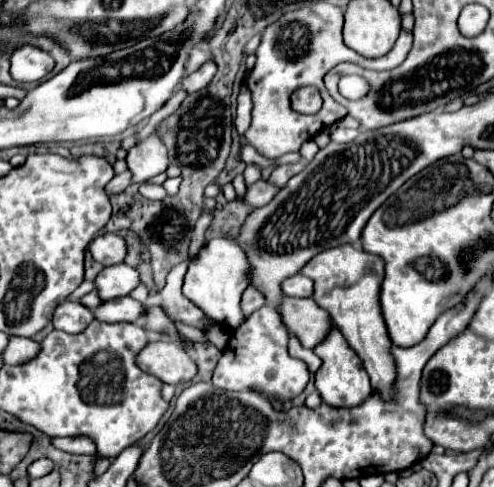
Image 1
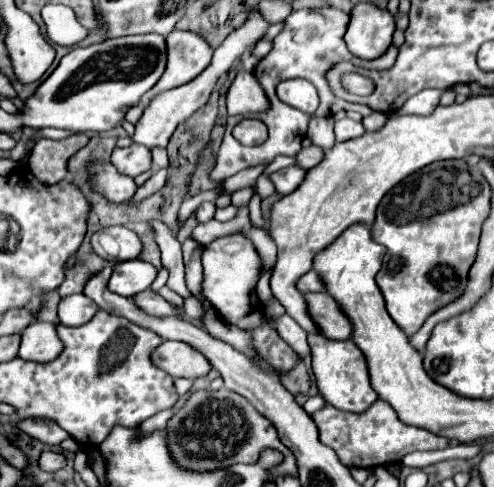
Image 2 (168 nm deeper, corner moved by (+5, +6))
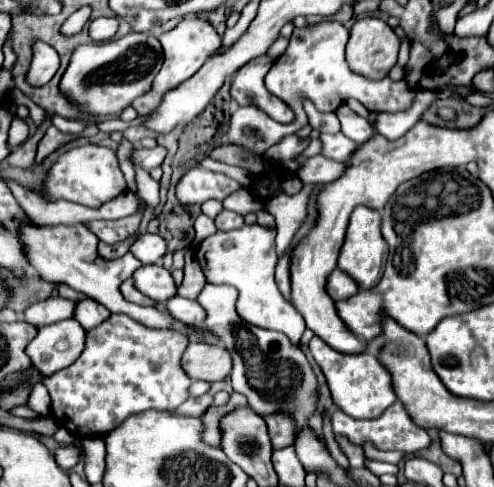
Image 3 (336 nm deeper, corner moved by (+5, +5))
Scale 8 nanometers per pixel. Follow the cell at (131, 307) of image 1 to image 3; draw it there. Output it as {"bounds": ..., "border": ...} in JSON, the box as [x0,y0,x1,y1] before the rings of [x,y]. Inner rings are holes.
{"bounds":[165,297,207,325],"border":[[[173,297],[173,301],[165,301],[165,307],[175,319],[179,319],[183,323],[189,323],[189,325],[203,325],[205,323],[207,313],[197,301]]]}

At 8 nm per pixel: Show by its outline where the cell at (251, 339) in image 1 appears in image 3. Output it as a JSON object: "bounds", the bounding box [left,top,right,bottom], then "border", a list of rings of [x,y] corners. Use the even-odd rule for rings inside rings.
{"bounds":[267,184,315,255],"border":[[[307,184],[297,195],[279,195],[271,201],[267,201],[267,211],[277,221],[277,253],[283,255],[283,251],[289,247],[291,239],[303,225],[307,217],[307,203],[315,191],[315,185]]]}

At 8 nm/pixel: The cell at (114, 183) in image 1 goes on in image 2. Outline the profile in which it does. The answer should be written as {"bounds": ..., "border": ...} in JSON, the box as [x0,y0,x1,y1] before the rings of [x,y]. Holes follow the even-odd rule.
{"bounds":[111,144,151,176],"border":[[[131,144],[129,148],[115,148],[111,164],[125,176],[139,176],[151,168],[151,152],[141,144]]]}

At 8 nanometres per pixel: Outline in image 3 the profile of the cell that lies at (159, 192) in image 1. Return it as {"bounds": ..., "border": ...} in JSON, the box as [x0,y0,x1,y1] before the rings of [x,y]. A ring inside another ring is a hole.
{"bounds":[39,145,127,209],"border":[[[81,145],[75,149],[65,151],[47,171],[47,179],[43,181],[43,189],[39,191],[41,195],[45,195],[49,201],[57,201],[57,199],[65,199],[65,201],[73,201],[85,207],[95,207],[99,209],[103,203],[111,201],[113,197],[117,197],[119,193],[127,191],[127,183],[125,177],[119,169],[119,161],[113,149],[103,147],[103,145]]]}

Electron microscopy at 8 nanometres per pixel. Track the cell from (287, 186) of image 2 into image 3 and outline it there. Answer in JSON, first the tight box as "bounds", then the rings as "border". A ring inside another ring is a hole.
{"bounds":[297,155,347,185],"border":[[[317,155],[317,157],[311,157],[305,161],[305,165],[297,171],[297,177],[303,183],[323,185],[323,183],[331,183],[337,177],[341,177],[345,173],[345,169],[347,169],[345,163],[329,159],[325,155]]]}

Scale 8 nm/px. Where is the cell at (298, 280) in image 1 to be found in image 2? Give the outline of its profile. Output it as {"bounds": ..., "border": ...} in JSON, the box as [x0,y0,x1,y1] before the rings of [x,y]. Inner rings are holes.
{"bounds":[295,270,323,292],"border":[[[309,270],[305,276],[301,276],[295,286],[299,292],[323,292],[323,284],[321,284],[317,272],[313,272],[313,270]]]}

